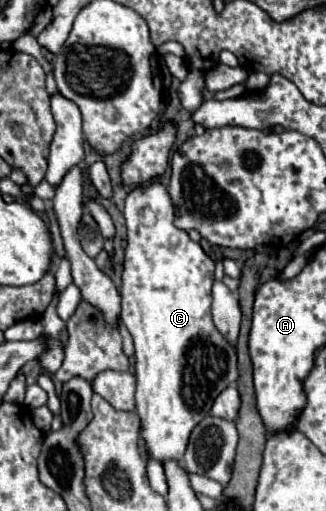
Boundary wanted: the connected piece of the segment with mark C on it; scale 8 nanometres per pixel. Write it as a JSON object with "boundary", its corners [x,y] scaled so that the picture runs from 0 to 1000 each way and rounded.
{"boundary":[[[488,356],[408,368],[377,419],[390,431],[390,485],[371,626],[414,669],[420,810],[469,896],[488,904],[512,896],[555,900],[580,849],[647,802],[653,775],[727,748],[727,693],[647,622],[660,513],[567,450],[537,442],[518,372]]]}

